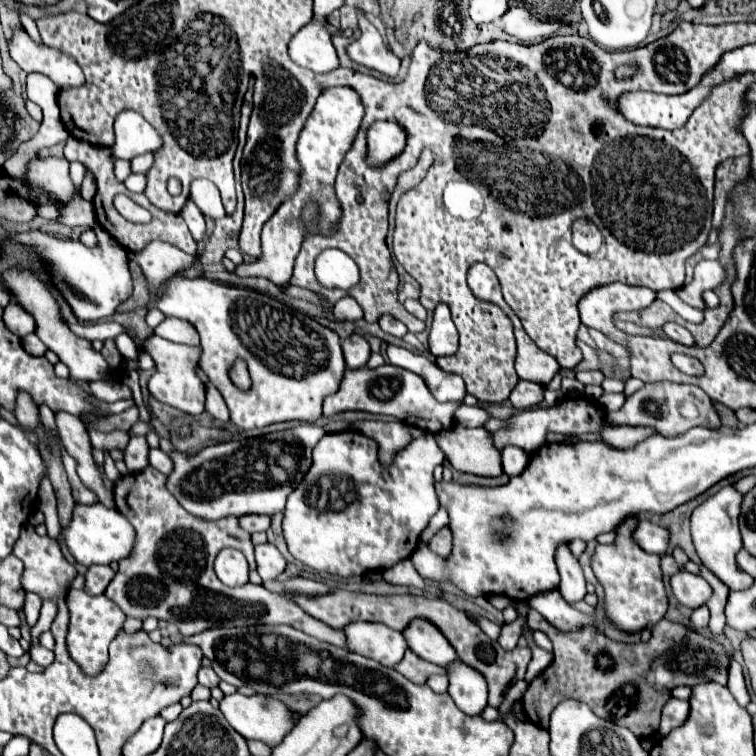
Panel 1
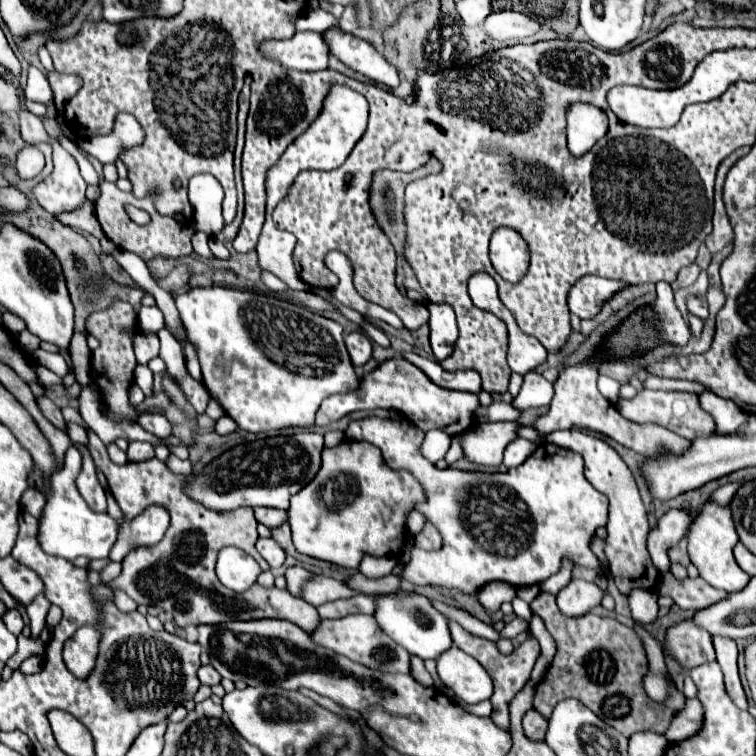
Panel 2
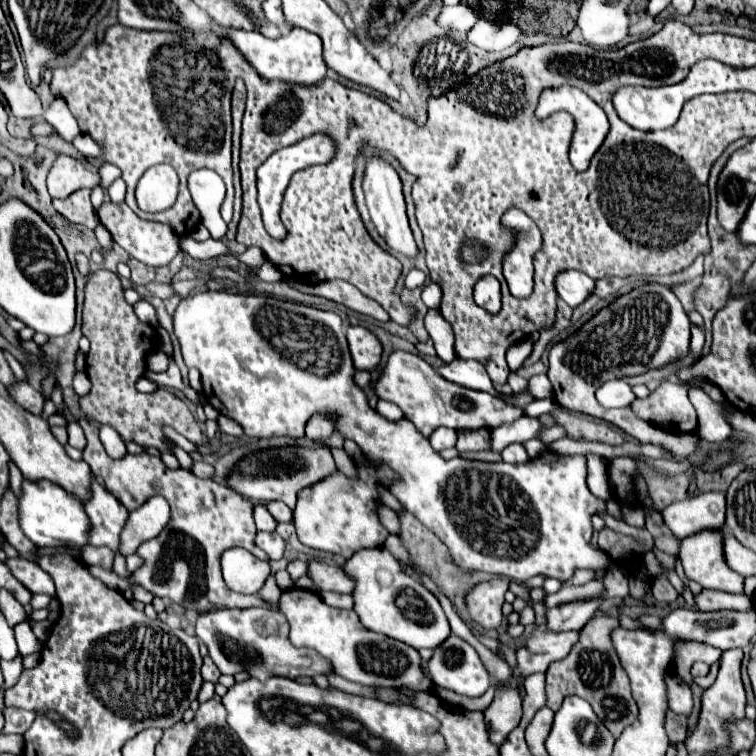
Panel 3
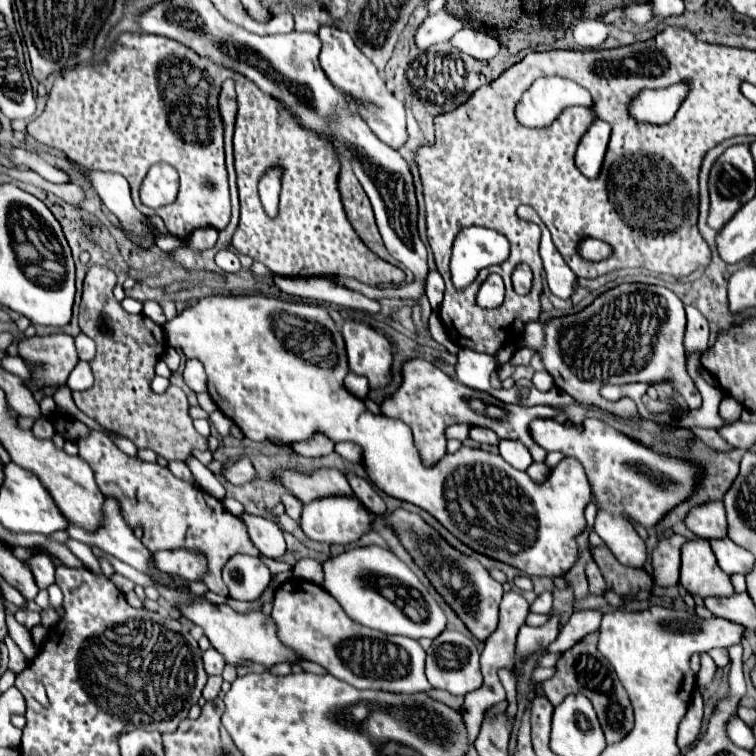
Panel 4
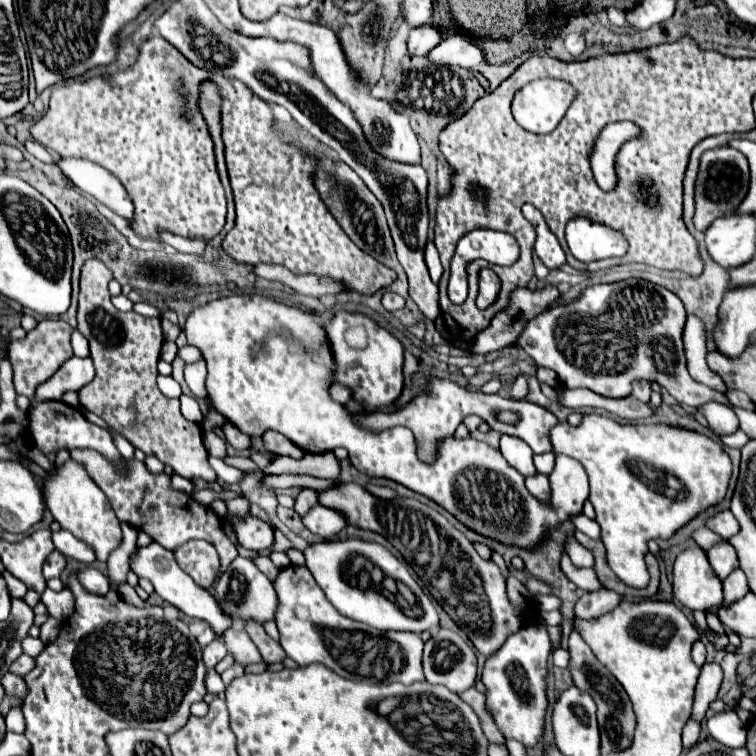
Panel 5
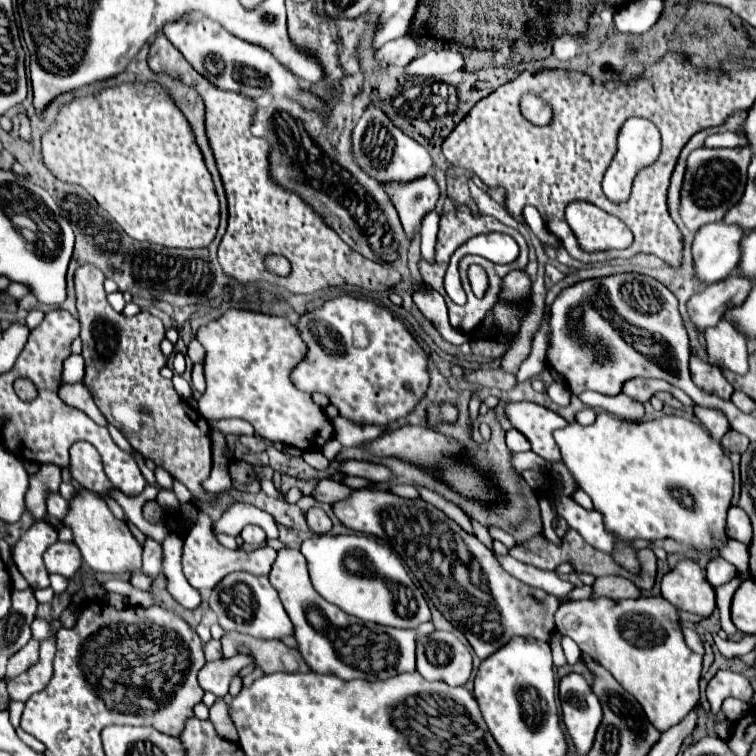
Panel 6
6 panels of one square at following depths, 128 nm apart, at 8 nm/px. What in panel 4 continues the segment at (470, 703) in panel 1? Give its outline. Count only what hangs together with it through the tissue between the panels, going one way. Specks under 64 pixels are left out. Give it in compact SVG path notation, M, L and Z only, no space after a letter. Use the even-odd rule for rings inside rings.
M444 630L438 638L434 638L432 646L428 648L426 654L426 678L432 684L432 688L440 688L440 690L448 690L450 694L468 694L476 688L480 688L480 664L478 664L478 650L474 646L474 642L454 630Z

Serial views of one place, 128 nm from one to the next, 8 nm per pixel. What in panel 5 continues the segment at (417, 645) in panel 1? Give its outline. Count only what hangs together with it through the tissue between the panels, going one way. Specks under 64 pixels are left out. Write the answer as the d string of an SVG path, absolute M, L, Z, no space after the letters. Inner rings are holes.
M324 540L324 542L314 542L310 544L306 550L304 550L304 556L306 556L306 566L308 570L312 572L316 584L322 588L322 592L326 594L326 598L330 600L330 604L344 616L348 616L350 620L356 620L356 622L362 622L362 624L368 624L372 628L380 628L380 630L406 630L406 632L424 632L424 630L432 630L432 628L438 628L438 614L436 614L436 608L432 604L432 596L424 594L424 590L416 584L416 580L412 580L412 576L406 572L406 568L398 562L398 558L394 558L384 546L376 544L376 542L364 542L364 540ZM354 554L362 554L366 556L372 564L376 564L378 568L382 568L382 572L386 576L392 576L400 582L404 582L412 592L414 596L418 598L418 606L422 608L422 614L418 618L412 618L412 616L406 616L404 612L400 612L396 608L396 604L392 604L386 596L382 596L380 592L376 590L358 590L358 586L350 586L344 576L342 576L342 566L344 562L354 556Z

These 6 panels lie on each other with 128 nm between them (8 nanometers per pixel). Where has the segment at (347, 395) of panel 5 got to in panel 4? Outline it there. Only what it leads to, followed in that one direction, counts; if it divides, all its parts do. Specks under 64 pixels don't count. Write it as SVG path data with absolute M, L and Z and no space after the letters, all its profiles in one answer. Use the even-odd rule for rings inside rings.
M349 372L344 379L344 386L354 396L365 399L367 398L370 387L368 380L362 376L357 376Z

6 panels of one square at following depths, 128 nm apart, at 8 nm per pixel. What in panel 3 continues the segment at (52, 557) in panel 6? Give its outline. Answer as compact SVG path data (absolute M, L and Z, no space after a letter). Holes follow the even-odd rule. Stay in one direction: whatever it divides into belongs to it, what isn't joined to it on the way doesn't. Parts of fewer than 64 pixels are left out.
M8 558L8 566L12 568L12 574L34 594L42 592L48 596L54 596L54 584L52 576L44 572L36 562L30 562L26 558Z

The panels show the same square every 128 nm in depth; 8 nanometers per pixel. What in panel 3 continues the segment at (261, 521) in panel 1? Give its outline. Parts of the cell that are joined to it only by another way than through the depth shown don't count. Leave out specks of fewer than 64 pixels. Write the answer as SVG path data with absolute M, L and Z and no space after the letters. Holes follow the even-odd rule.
M268 502L266 506L278 522L292 522L292 510L284 502Z

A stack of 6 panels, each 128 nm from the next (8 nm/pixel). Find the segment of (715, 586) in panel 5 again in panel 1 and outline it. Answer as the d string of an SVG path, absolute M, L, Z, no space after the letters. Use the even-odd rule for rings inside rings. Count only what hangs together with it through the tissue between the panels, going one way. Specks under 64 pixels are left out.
M724 486L720 492L710 496L692 512L690 530L692 542L700 556L702 566L706 566L716 578L720 578L730 590L746 590L752 584L752 576L738 568L736 552L742 548L742 538L738 532L738 514L740 514L740 500L742 494L736 492L732 486Z

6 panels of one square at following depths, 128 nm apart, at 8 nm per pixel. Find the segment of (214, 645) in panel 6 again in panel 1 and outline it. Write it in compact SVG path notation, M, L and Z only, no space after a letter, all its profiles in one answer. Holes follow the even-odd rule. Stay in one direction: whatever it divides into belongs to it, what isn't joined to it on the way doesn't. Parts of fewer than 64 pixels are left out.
M200 668L200 672L198 672L198 682L202 684L202 686L208 686L208 688L214 688L214 686L218 686L218 682L220 682L220 678L216 676L216 672L212 670L212 668Z

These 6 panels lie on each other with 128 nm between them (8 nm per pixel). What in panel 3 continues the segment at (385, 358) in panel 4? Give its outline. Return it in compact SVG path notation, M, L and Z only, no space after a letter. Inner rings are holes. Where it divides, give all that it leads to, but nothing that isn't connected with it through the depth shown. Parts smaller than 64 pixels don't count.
M364 326L348 328L348 344L350 354L356 364L356 370L372 372L382 358L382 342Z

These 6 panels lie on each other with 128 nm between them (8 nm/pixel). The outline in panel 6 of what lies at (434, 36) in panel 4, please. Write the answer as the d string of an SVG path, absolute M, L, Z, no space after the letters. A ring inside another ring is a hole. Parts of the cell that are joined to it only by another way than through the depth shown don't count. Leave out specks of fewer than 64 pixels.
M402 36L378 48L374 58L376 62L386 62L388 66L408 66L416 58L416 54L418 42L414 42L410 36Z

